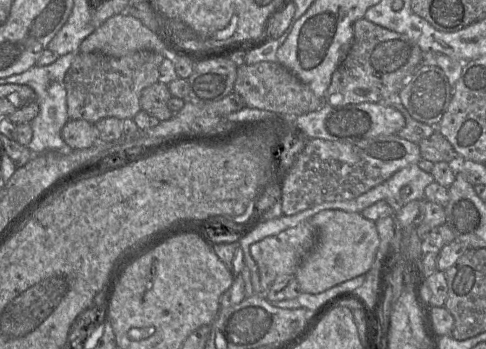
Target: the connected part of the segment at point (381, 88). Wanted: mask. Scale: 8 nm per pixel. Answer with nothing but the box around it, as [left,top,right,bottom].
[323,18,422,107]

